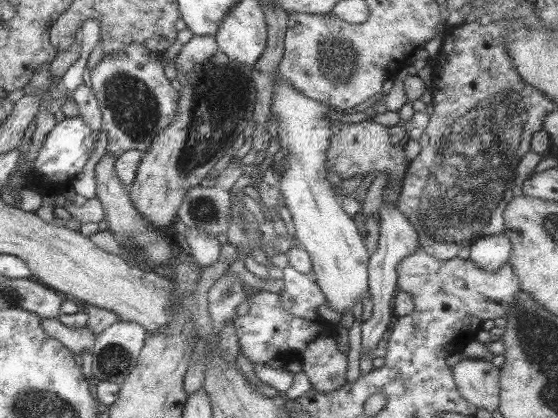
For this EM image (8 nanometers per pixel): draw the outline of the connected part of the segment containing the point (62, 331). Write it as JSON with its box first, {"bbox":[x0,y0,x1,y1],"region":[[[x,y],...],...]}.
{"bbox":[42,318,96,354],"region":[[[57,318],[42,319],[42,328],[50,335],[50,338],[59,340],[74,354],[81,354],[86,349],[94,347],[96,342],[96,335],[92,334],[90,328],[72,330],[64,326]]]}

